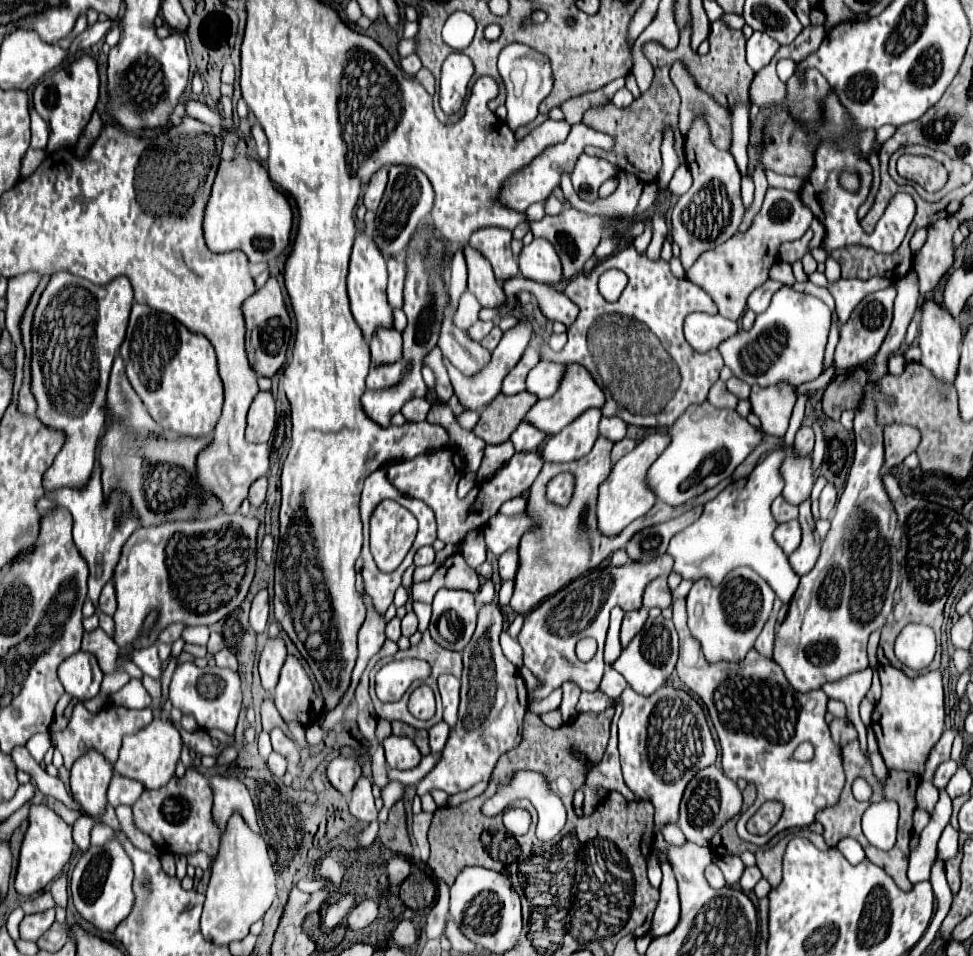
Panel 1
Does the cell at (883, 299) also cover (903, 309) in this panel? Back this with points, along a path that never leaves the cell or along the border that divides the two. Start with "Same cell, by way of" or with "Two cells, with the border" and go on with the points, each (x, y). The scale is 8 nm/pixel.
Two cells, with the border (869, 366), (884, 343), (893, 320), (893, 305), (897, 292), (896, 287), (892, 283)

